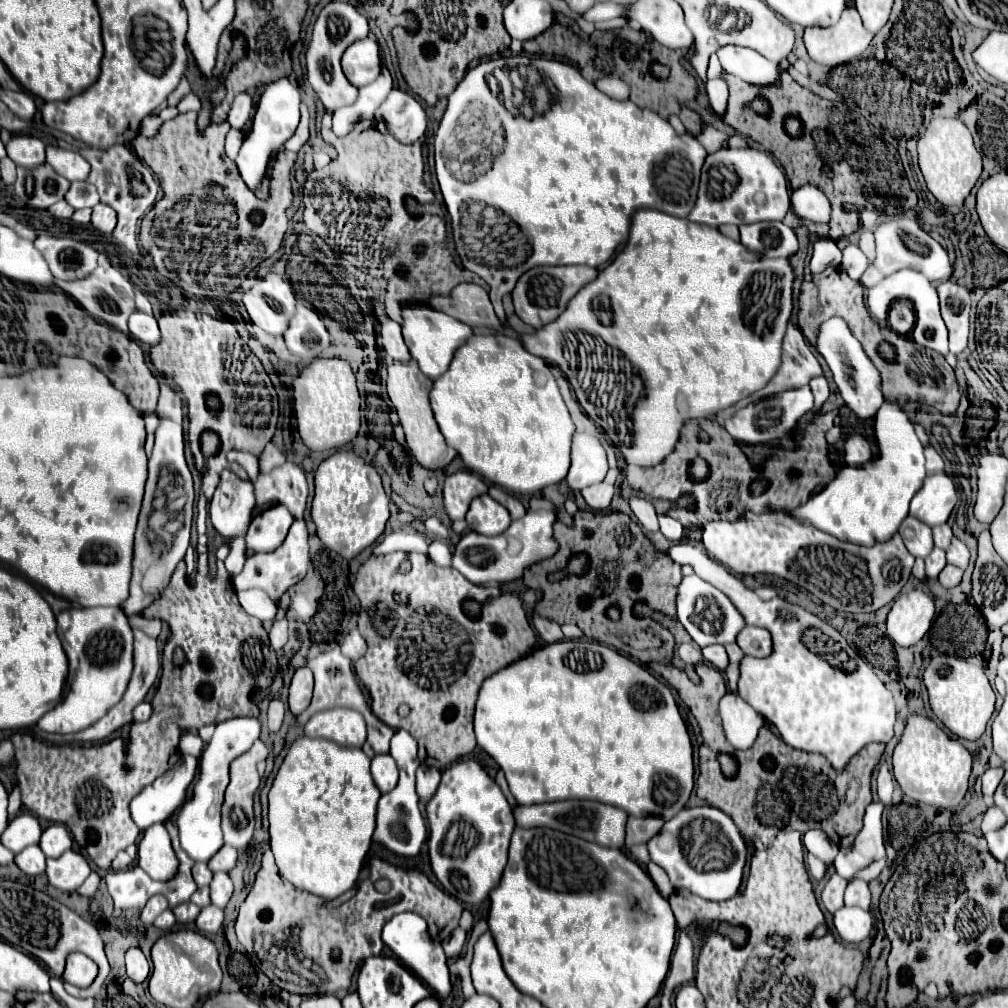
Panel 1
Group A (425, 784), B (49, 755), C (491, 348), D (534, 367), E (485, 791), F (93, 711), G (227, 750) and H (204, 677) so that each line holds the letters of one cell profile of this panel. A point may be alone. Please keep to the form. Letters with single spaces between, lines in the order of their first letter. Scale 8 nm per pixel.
A
B
C D
E
F
G
H

